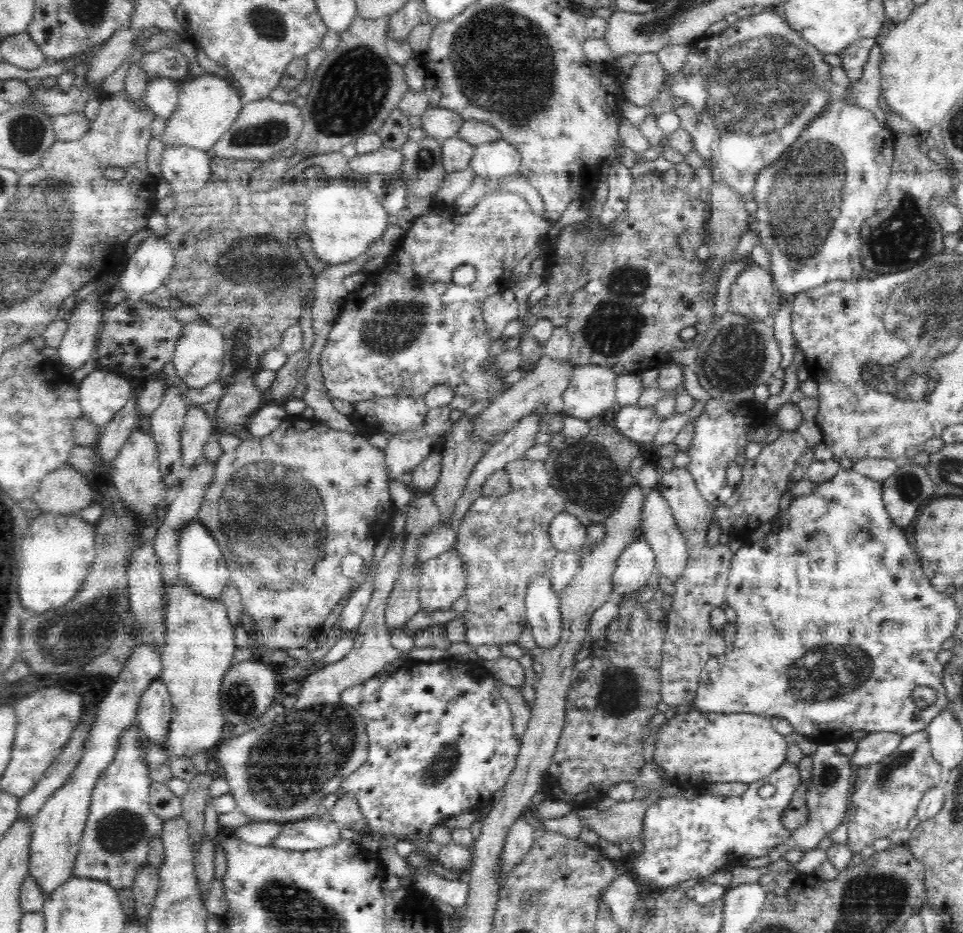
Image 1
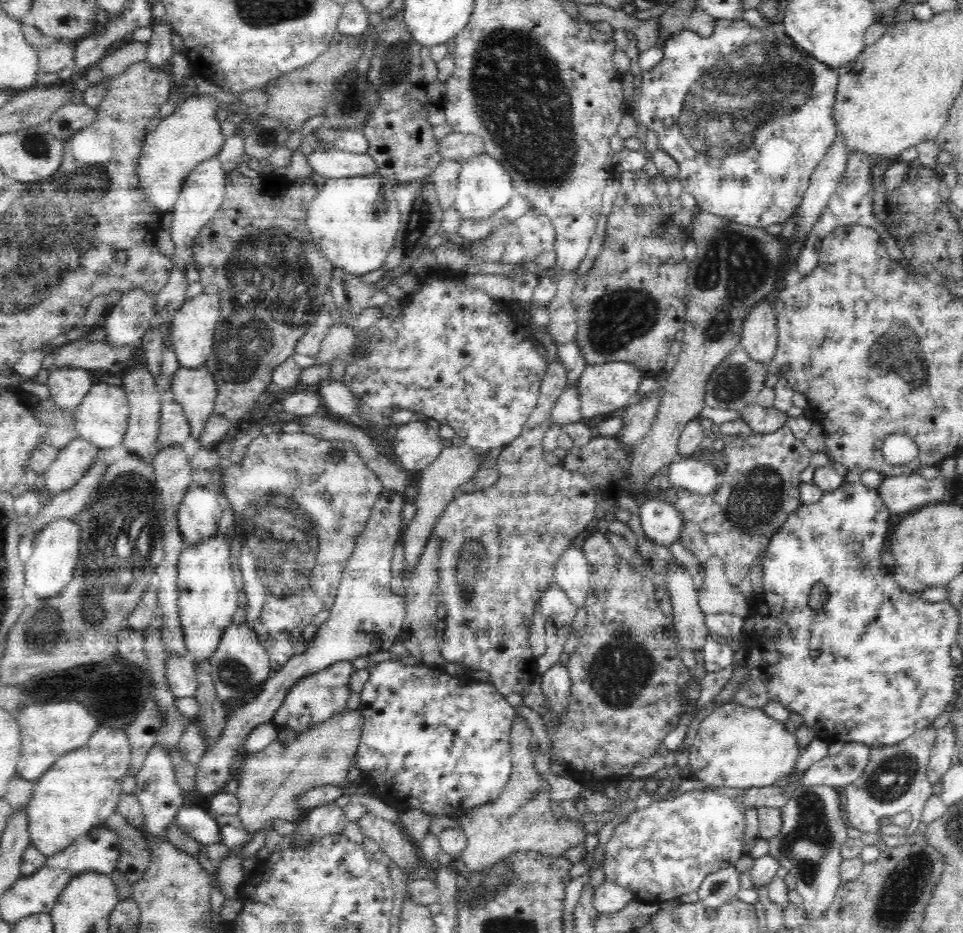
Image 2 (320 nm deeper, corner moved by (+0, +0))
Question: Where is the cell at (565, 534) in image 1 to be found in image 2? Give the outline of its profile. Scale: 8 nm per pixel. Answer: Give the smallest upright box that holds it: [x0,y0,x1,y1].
[555,545,590,609]

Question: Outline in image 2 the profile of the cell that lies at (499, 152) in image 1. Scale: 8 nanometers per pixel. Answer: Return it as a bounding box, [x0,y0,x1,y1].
[453,152,514,222]

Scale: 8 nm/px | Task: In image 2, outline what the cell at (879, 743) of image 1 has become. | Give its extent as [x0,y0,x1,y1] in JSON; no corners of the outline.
[799,743,870,789]

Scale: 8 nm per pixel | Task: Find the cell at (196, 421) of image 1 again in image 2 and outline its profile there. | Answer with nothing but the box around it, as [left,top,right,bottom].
[168,365,217,440]

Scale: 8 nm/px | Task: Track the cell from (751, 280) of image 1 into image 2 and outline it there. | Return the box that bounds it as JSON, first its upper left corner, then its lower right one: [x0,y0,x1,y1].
[740,299,778,365]

